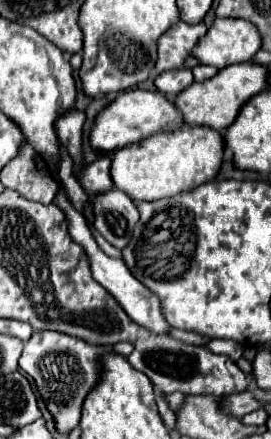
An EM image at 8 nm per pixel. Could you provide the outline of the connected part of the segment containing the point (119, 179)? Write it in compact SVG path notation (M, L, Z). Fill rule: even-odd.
M183 125L177 131L157 133L139 143L125 145L115 151L111 163L111 179L117 189L133 201L157 201L173 197L181 191L191 191L213 179L223 159L223 137L219 131L203 125Z

